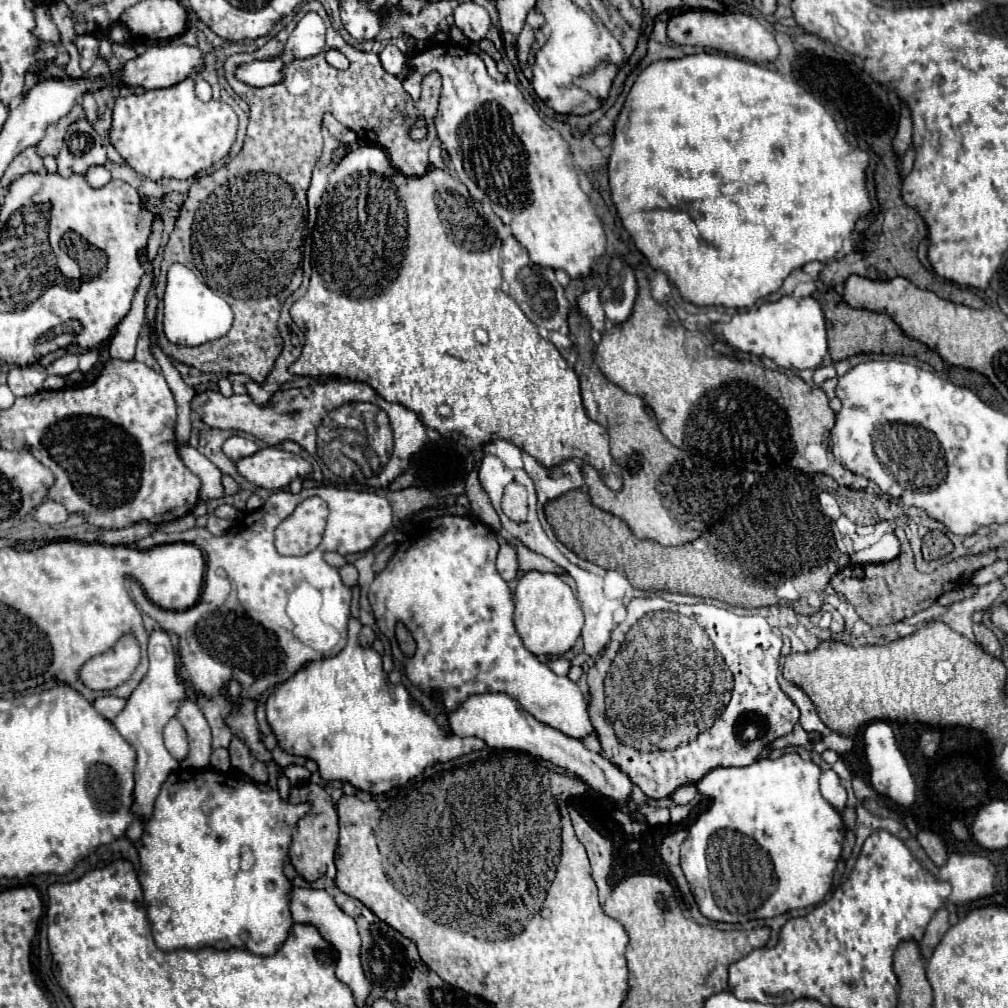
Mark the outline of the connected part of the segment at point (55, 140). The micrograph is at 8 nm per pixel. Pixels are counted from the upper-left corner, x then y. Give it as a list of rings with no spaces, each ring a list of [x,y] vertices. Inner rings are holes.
[[[77,104],[77,108],[73,108],[73,112],[69,112],[69,116],[65,116],[65,120],[59,120],[55,126],[47,128],[45,138],[37,144],[37,154],[39,156],[57,156],[57,152],[61,150],[61,144],[63,144],[65,128],[69,128],[69,124],[73,124],[73,120],[79,120],[79,118],[85,118],[81,104]]]

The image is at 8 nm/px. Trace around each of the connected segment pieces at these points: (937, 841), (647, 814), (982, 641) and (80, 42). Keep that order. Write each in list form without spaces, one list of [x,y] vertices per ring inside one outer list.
[[[919,830],[919,832],[917,832],[917,842],[923,846],[923,850],[927,852],[927,856],[929,856],[937,866],[945,864],[945,860],[947,860],[947,850],[945,850],[943,840],[941,840],[935,832],[931,832],[931,830]]]
[[[641,806],[639,808],[641,820],[645,820],[651,826],[657,824],[667,824],[669,822],[669,808],[651,808],[651,806]]]
[[[975,624],[975,626],[973,626],[973,632],[975,632],[975,638],[977,638],[977,644],[979,644],[985,652],[989,652],[989,654],[995,656],[995,658],[1001,656],[1001,644],[999,644],[999,640],[995,638],[995,634],[993,634],[987,626]]]
[[[77,36],[75,46],[79,50],[79,58],[81,58],[81,70],[87,72],[93,62],[99,56],[99,40],[95,36]]]

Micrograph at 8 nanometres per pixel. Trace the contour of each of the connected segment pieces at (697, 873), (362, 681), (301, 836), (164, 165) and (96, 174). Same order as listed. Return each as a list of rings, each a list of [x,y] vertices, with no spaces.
[[[791,752],[791,754],[783,754],[779,760],[769,760],[769,758],[761,758],[751,766],[745,768],[715,768],[713,772],[709,772],[707,776],[703,776],[697,782],[697,790],[712,799],[711,808],[701,814],[697,818],[697,822],[689,828],[689,834],[685,838],[685,842],[681,844],[681,868],[683,874],[689,882],[689,888],[695,896],[695,902],[701,910],[701,914],[709,920],[715,922],[737,922],[737,916],[743,916],[745,920],[757,920],[757,918],[773,918],[779,914],[785,914],[793,908],[807,908],[813,904],[819,904],[825,894],[831,890],[831,882],[833,882],[833,872],[837,866],[837,860],[841,856],[841,846],[843,846],[843,838],[845,838],[845,826],[843,820],[839,816],[839,812],[821,796],[819,792],[819,774],[821,768],[813,762],[805,762],[801,760],[799,754]]]
[[[351,618],[347,646],[337,656],[305,664],[289,680],[279,684],[269,694],[267,720],[283,750],[315,760],[323,780],[351,782],[355,788],[363,792],[383,794],[391,788],[407,784],[411,778],[419,776],[431,764],[447,762],[473,750],[485,748],[485,742],[481,738],[447,738],[445,732],[437,726],[437,722],[423,712],[421,704],[413,704],[403,684],[393,686],[389,682],[387,674],[381,668],[381,654],[373,648],[361,648],[357,644],[359,630],[361,622]]]
[[[307,782],[303,786],[293,786],[289,802],[291,804],[299,804],[299,802],[309,802],[311,804],[311,810],[293,828],[293,842],[291,842],[291,848],[289,848],[289,858],[291,858],[291,864],[297,868],[297,872],[305,880],[313,882],[313,880],[321,878],[325,874],[327,866],[333,862],[335,848],[337,848],[337,838],[339,838],[337,810],[331,802],[331,796],[319,784],[313,784],[313,782]]]
[[[193,78],[143,94],[117,98],[113,106],[111,142],[123,160],[149,180],[193,178],[229,154],[237,132],[237,114],[221,100],[201,102],[195,96]]]
[[[91,166],[91,168],[87,170],[85,178],[87,178],[89,184],[93,184],[95,188],[101,188],[101,186],[105,186],[105,184],[111,180],[111,174],[109,174],[109,170],[107,170],[105,166]]]

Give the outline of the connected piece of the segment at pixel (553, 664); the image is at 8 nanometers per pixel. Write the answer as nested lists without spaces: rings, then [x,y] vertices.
[[[551,658],[551,660],[547,660],[545,662],[555,674],[559,674],[559,676],[567,676],[567,672],[569,672],[569,662],[565,660],[565,658]]]

